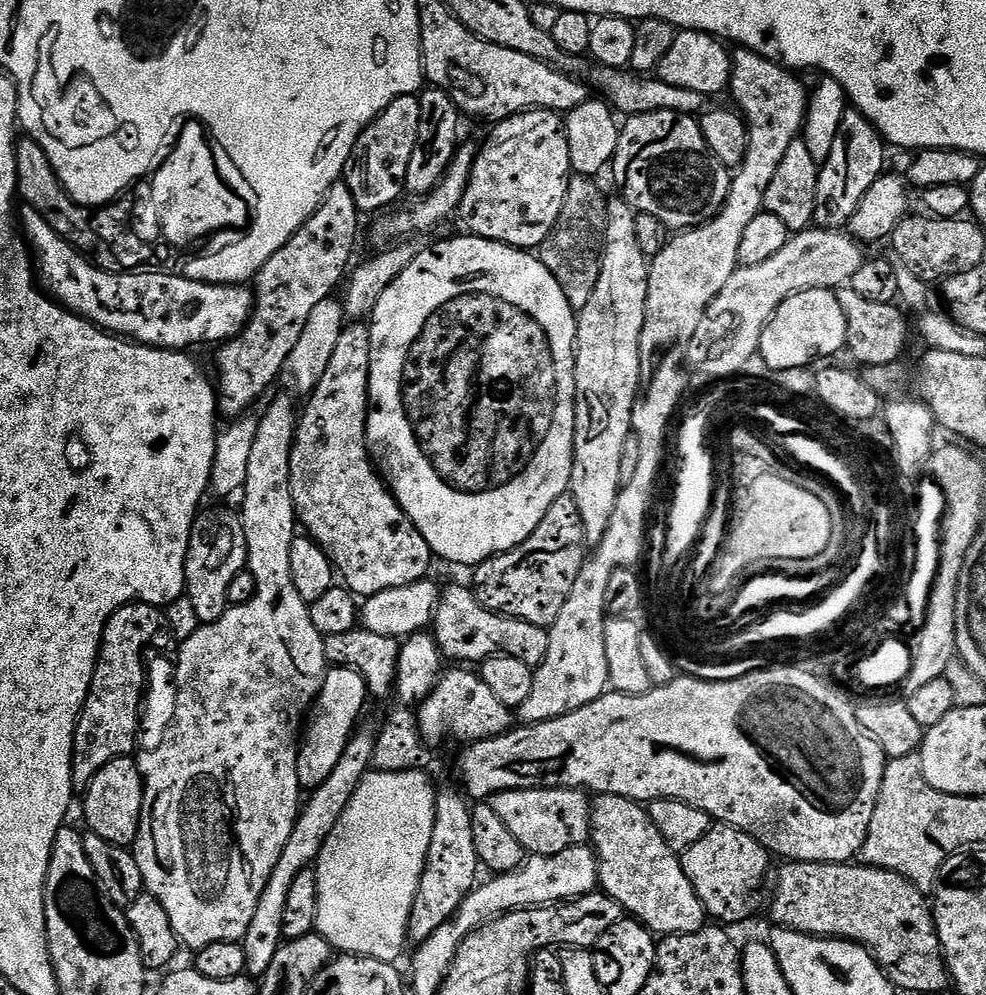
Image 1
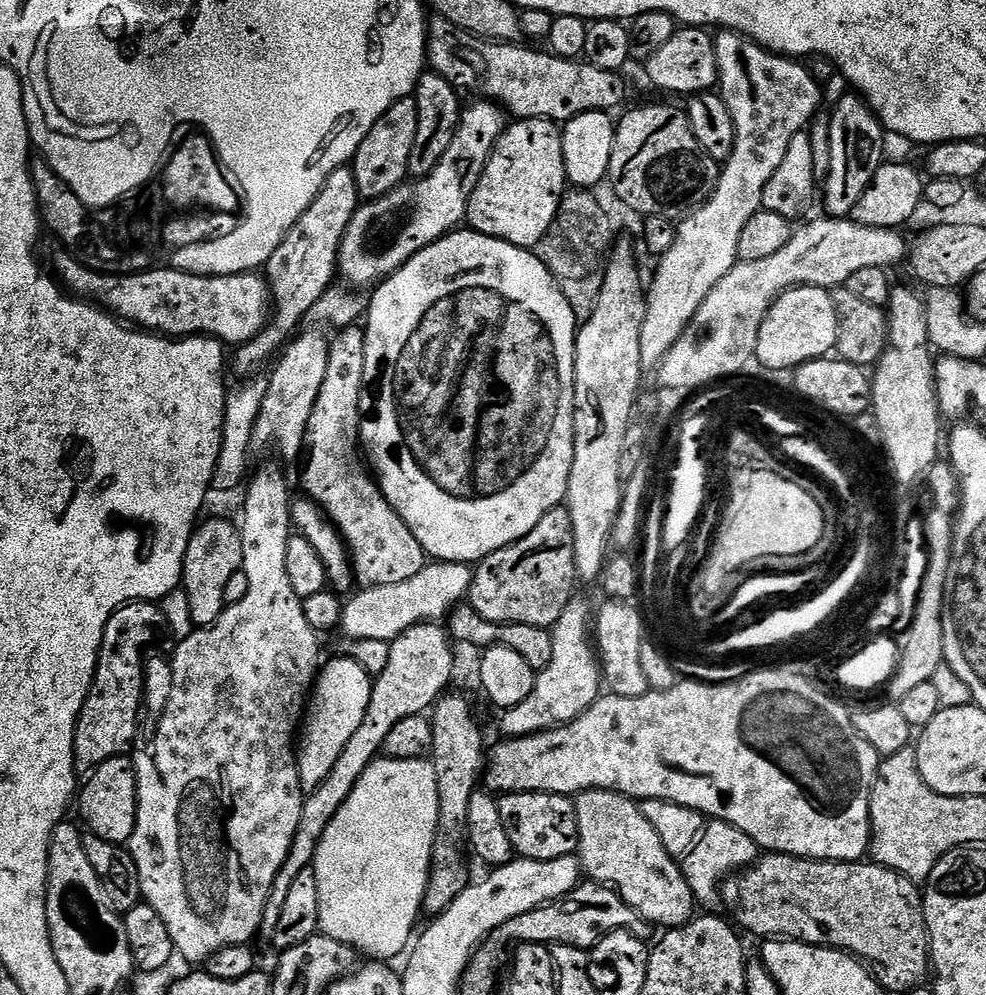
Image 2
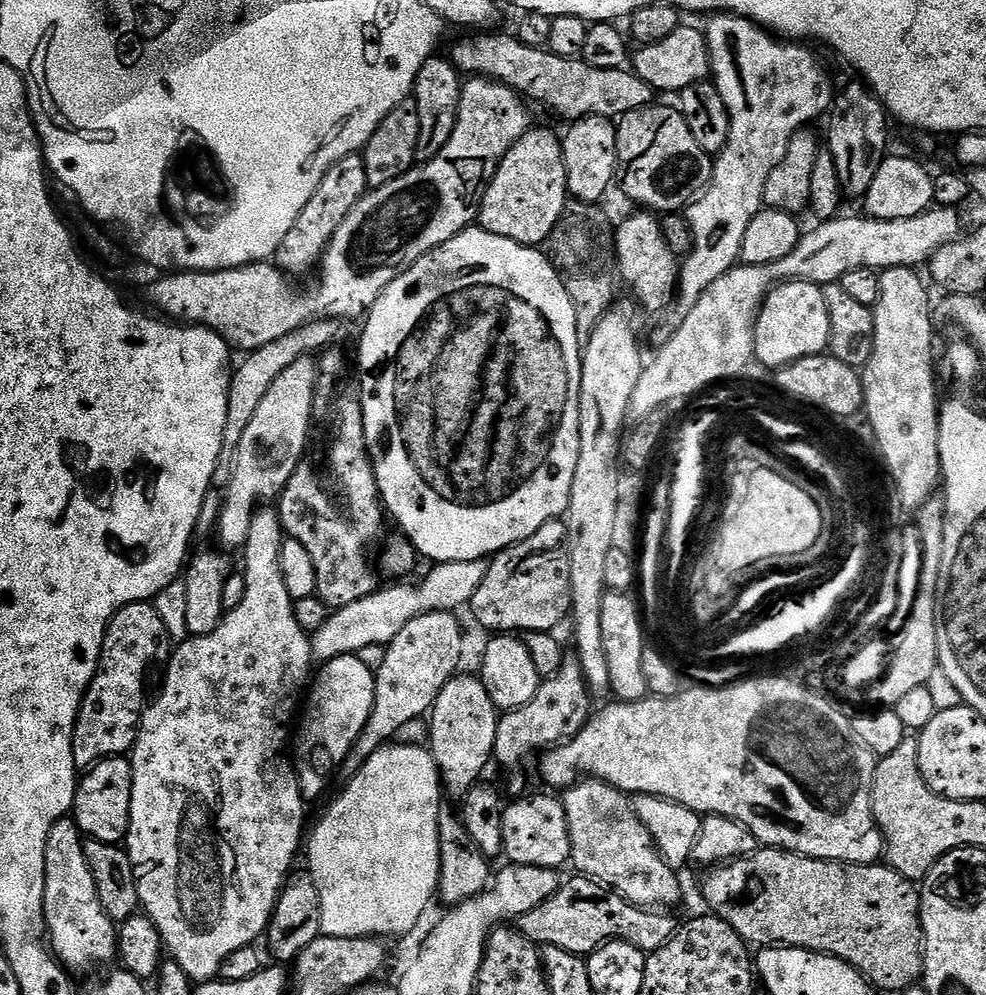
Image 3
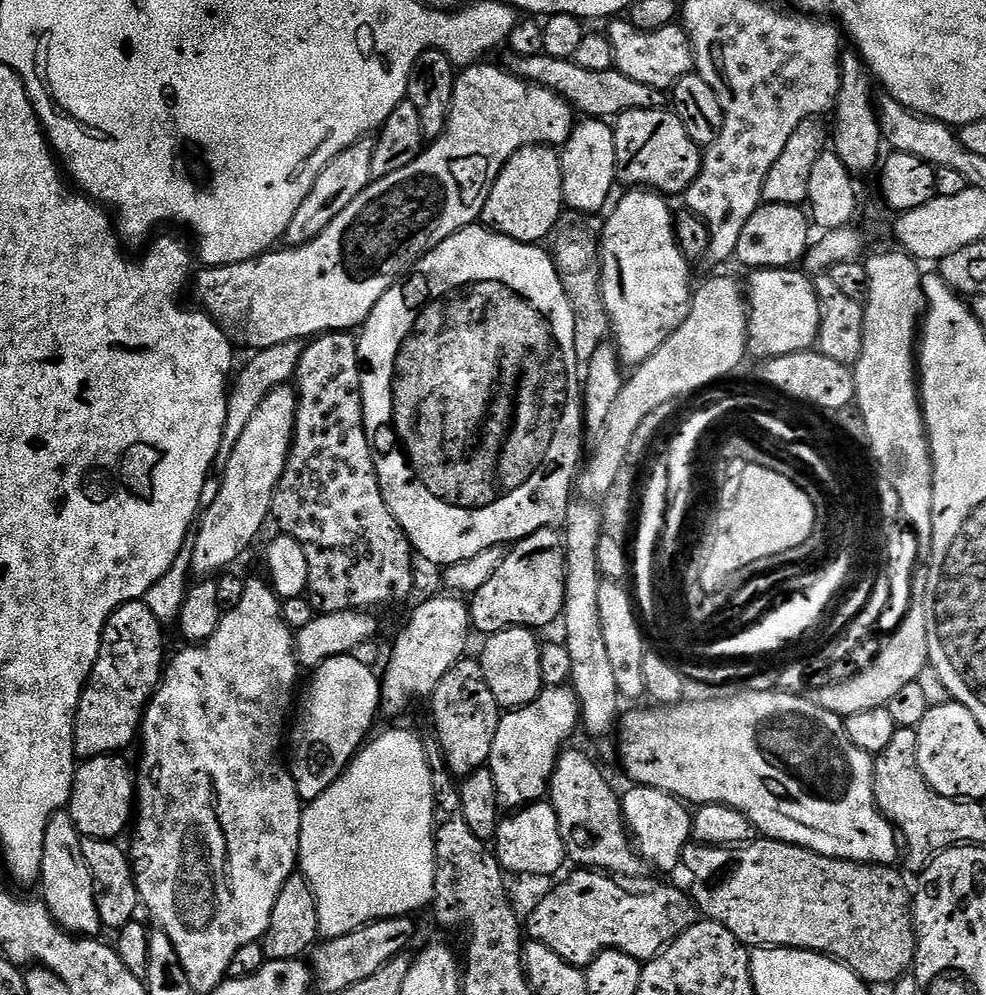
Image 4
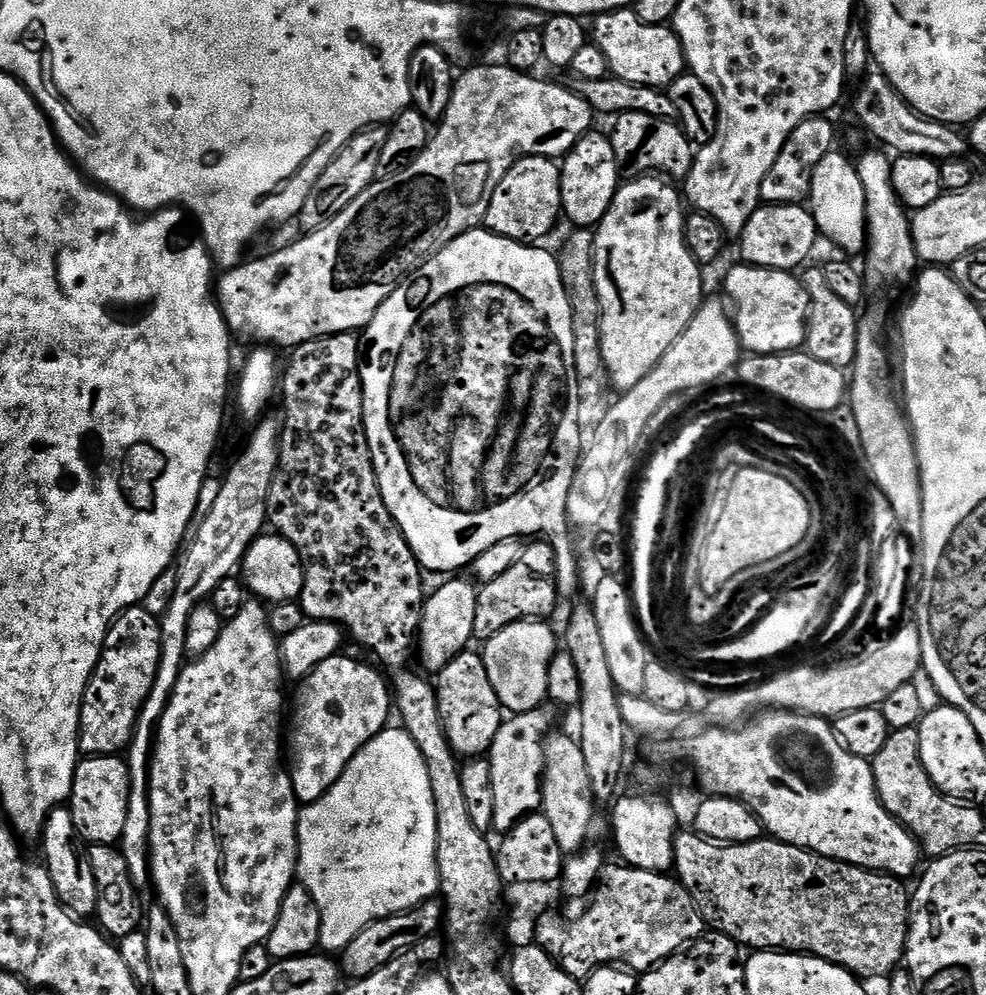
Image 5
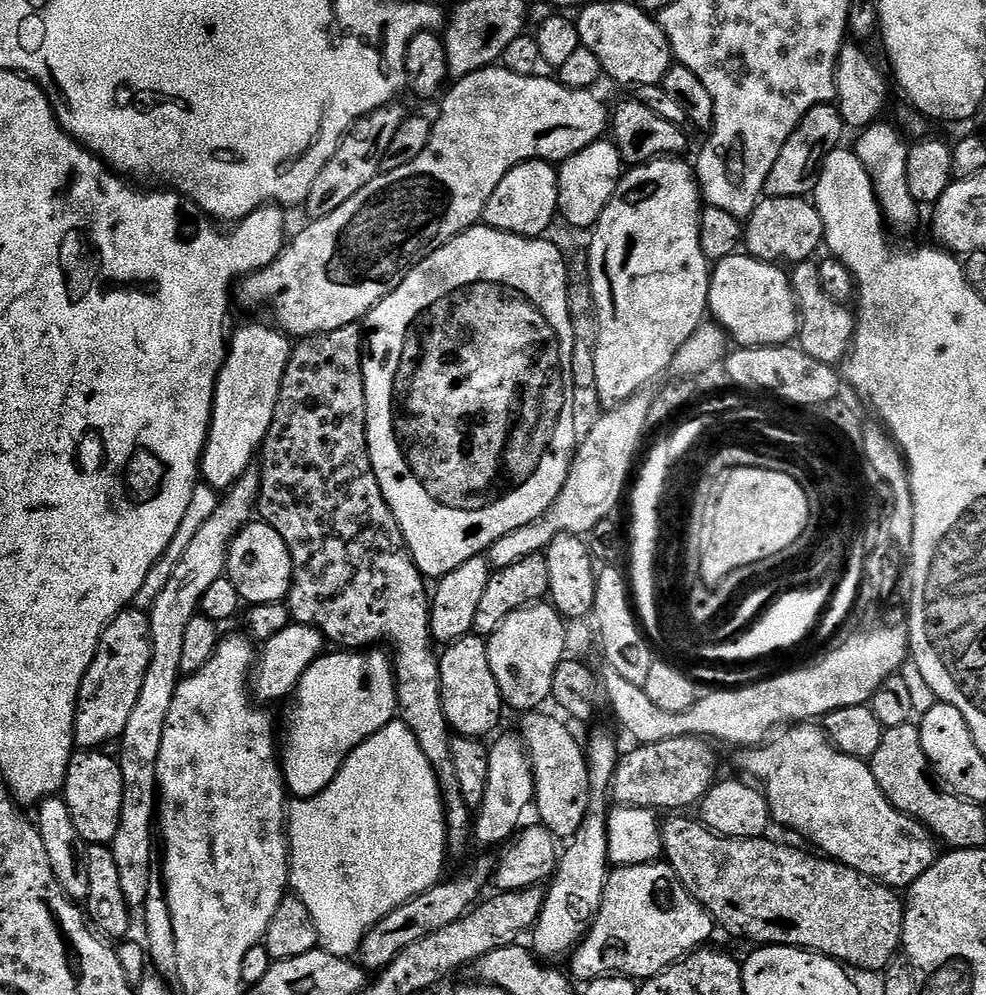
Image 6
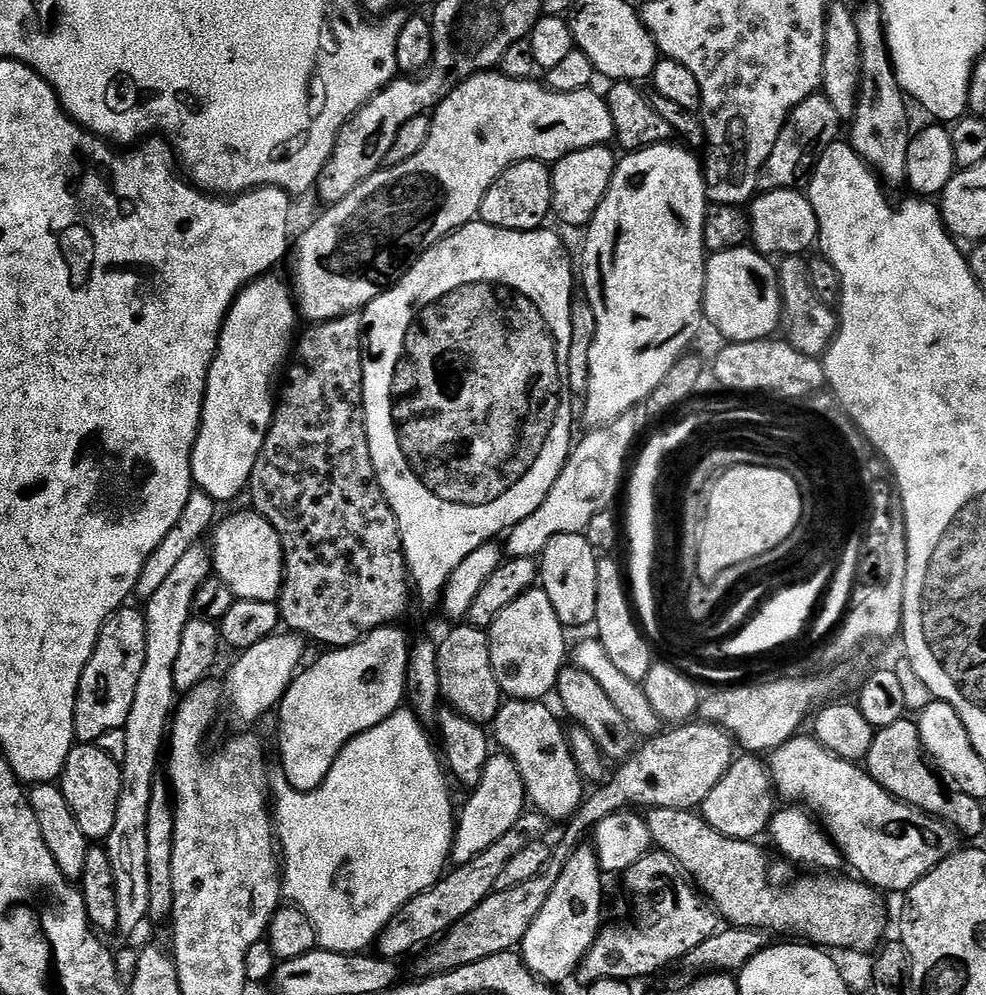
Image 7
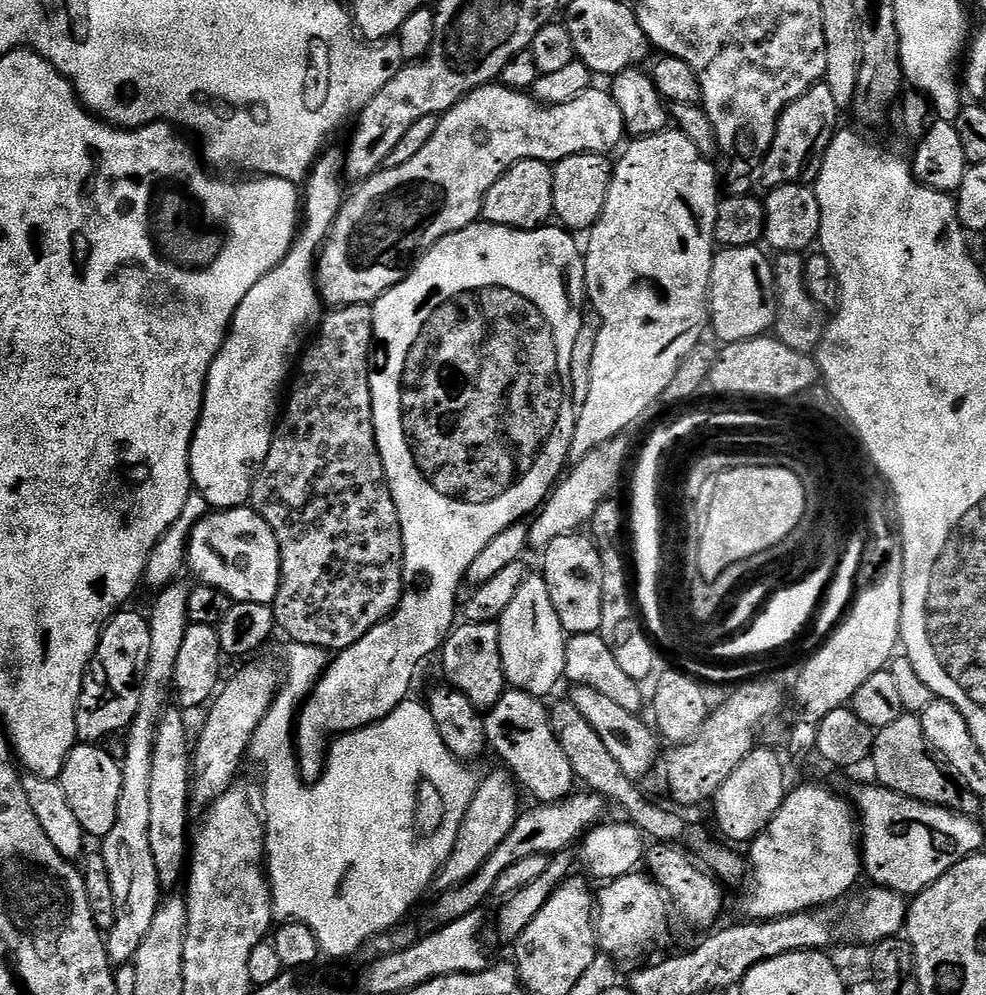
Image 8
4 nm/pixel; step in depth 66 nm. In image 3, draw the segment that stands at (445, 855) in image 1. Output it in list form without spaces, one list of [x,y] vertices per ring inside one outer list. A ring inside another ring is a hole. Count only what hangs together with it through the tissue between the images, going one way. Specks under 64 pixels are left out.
[[[457,674],[442,686],[442,694],[434,702],[430,719],[428,720],[429,736],[426,747],[432,753],[436,769],[440,772],[440,782],[445,793],[448,792],[456,799],[456,802],[463,801],[464,796],[470,789],[485,779],[484,771],[488,763],[493,763],[496,754],[496,735],[498,734],[498,722],[501,713],[498,711],[495,702],[490,698],[486,686],[482,683],[479,675],[463,676]]]

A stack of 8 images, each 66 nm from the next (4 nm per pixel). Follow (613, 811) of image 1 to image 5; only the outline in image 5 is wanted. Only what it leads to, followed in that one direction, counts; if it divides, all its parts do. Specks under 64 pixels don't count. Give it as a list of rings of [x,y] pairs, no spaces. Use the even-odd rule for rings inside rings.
[[[549,735],[544,746],[544,802],[542,815],[554,826],[554,838],[558,838],[560,851],[575,854],[589,843],[592,823],[596,820],[597,801],[592,794],[586,757],[580,749],[579,739]]]

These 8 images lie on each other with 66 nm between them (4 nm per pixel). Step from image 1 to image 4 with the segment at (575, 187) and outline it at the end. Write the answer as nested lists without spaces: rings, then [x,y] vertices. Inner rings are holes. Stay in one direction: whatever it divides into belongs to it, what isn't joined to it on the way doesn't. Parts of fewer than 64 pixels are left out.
[[[565,210],[550,237],[550,255],[574,310],[574,354],[578,354],[584,366],[610,336],[608,311],[600,293],[600,240],[603,236],[604,220],[599,215]]]

